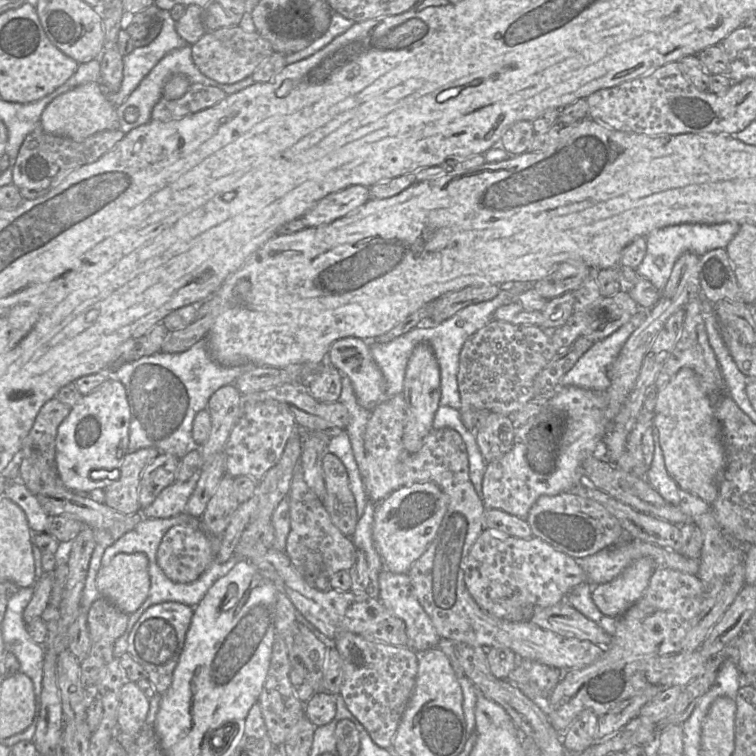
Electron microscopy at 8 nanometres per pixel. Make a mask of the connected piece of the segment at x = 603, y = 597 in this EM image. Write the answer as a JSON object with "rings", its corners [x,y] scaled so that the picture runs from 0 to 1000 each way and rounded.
{"rings":[[[860,737],[840,741],[812,767],[786,775],[786,798],[800,813],[820,816],[849,790],[868,750]]]}

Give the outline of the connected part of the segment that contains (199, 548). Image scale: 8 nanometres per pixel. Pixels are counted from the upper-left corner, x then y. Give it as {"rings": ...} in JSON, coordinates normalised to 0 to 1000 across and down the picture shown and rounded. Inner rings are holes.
{"rings":[[[229,696],[214,712],[208,746],[229,770],[261,767],[283,741],[278,712],[265,698]]]}

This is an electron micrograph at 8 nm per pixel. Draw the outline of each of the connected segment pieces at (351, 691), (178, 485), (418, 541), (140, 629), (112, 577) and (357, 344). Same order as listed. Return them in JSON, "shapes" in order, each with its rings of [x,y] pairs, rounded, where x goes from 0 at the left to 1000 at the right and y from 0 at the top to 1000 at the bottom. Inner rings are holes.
{"shapes":[[[[466,836],[450,839],[442,848],[454,877],[454,903],[448,921],[460,939],[481,960],[501,988],[517,991],[533,943],[548,913],[554,864],[537,854],[489,847]]],[[[259,628],[245,638],[230,638],[220,644],[200,668],[189,672],[183,679],[190,687],[197,687],[225,685],[243,677],[261,638],[262,631]]],[[[549,639],[532,644],[497,671],[492,712],[507,750],[517,758],[538,759],[575,712],[591,676],[591,657],[573,639]]],[[[234,796],[208,799],[187,813],[171,837],[168,864],[190,884],[208,918],[218,918],[228,905],[255,810],[255,803]]],[[[189,731],[153,734],[142,747],[134,749],[127,774],[134,791],[169,813],[180,810],[194,792],[200,776],[196,737]]],[[[468,446],[444,450],[435,462],[433,479],[446,487],[452,496],[463,501],[476,537],[487,544],[492,544],[507,530],[511,504],[504,488],[492,474],[489,455],[485,451]]]]}

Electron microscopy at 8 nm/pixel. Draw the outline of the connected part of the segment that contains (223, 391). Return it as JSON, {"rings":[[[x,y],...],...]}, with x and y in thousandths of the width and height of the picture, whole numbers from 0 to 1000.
{"rings":[[[308,508],[295,511],[280,521],[272,542],[279,550],[279,569],[263,591],[269,612],[296,597],[304,573],[321,545],[320,520]]]}

